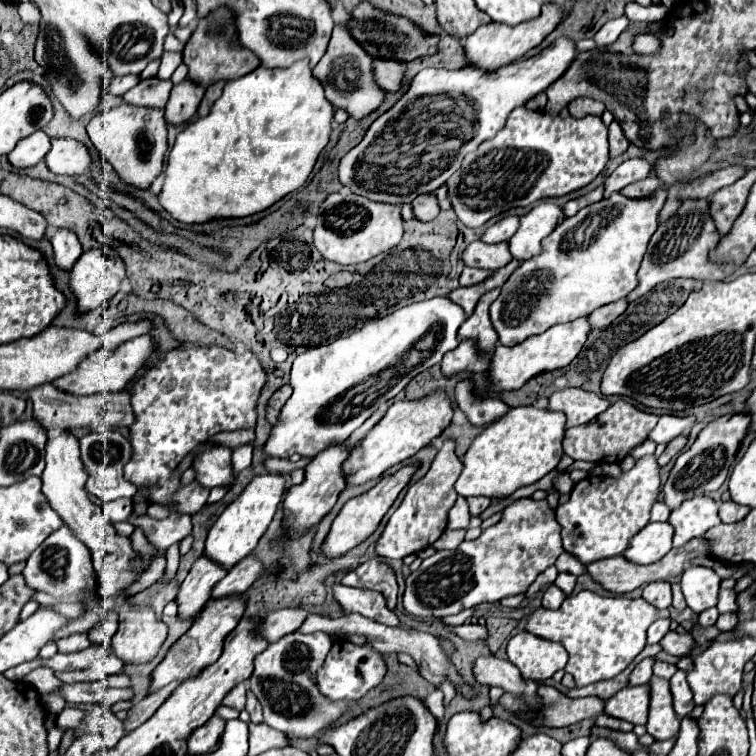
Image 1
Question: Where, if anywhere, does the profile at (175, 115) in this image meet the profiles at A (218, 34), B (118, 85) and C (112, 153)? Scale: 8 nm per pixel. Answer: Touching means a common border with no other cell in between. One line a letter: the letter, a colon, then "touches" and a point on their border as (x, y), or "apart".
A: touches (195, 82)
B: apart
C: touches (164, 116)

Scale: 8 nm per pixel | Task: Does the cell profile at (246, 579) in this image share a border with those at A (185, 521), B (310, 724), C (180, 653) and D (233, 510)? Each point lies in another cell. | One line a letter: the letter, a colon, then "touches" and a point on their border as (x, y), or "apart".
A: apart
B: apart
C: touches (226, 596)
D: touches (239, 561)

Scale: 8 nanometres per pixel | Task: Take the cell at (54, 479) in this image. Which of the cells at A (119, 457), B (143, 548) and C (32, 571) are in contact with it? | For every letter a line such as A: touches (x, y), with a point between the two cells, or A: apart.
A: touches (85, 468)
B: touches (134, 549)
C: touches (87, 547)

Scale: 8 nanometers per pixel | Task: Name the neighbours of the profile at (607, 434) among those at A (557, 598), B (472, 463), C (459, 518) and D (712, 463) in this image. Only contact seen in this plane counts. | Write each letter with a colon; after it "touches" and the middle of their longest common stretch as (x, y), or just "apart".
A: apart
B: touches (564, 441)
C: apart
D: apart

